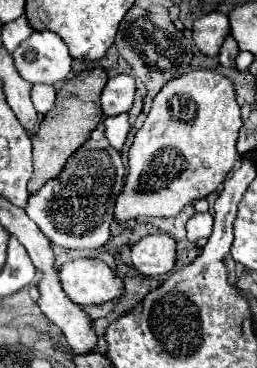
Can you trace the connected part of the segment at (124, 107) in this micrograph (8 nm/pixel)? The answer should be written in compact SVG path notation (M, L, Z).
M118 74L110 78L100 98L104 116L118 116L122 112L128 112L134 102L134 92L134 78L130 78L128 74Z

